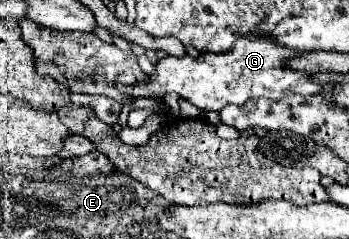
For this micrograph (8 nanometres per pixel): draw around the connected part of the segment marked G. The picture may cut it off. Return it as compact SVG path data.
M238 40L230 52L224 54L200 54L196 58L192 56L166 56L156 62L156 70L148 76L144 84L136 86L118 86L122 94L128 94L132 98L154 98L164 100L170 94L176 94L180 100L190 102L202 112L218 112L226 104L244 106L250 100L256 98L268 98L268 100L282 100L282 96L288 94L302 94L312 96L320 90L330 90L332 86L320 86L310 80L310 74L304 72L290 72L282 68L282 62L290 60L290 56L300 56L298 52L286 52L286 48L278 48L276 44L270 44L270 40Z

